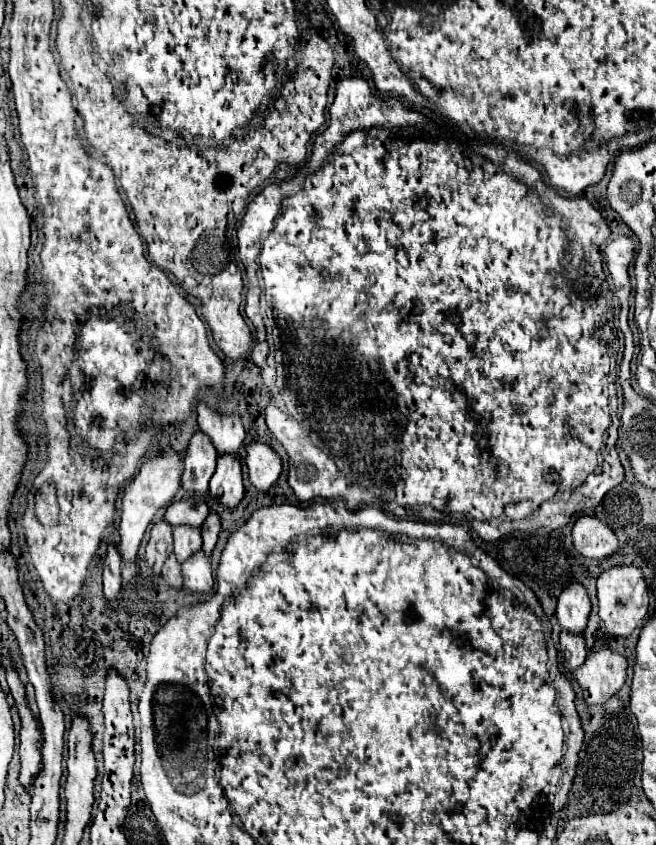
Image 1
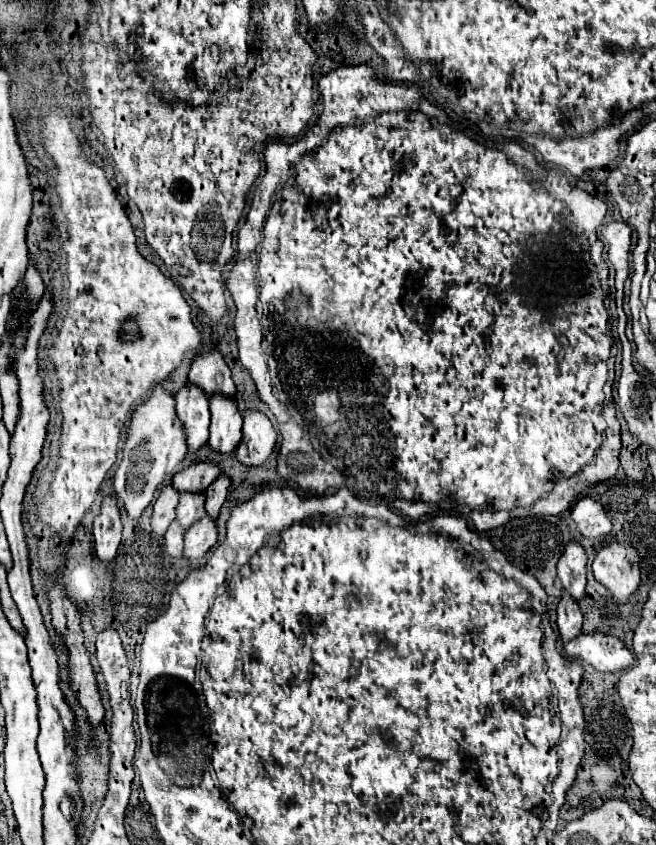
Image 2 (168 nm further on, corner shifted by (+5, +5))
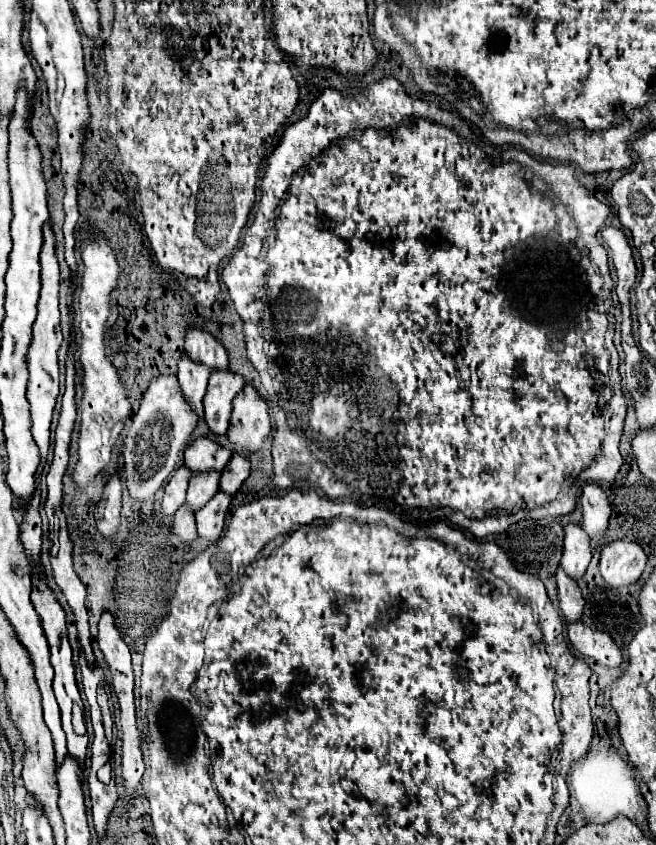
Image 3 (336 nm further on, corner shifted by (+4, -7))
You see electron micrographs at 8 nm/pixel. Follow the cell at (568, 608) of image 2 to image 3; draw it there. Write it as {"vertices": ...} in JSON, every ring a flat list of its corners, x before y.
{"vertices":[[557,569,557,597,559,597,559,607,561,607,561,613,563,613,563,619,567,623,581,621,585,601,581,597,577,583,567,579,561,569]]}

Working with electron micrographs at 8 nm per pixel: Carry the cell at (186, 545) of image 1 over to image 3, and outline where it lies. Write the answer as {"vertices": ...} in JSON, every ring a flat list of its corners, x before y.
{"vertices":[[221,473,191,477,189,489,187,489,187,501,185,501,189,511,197,513,211,501,211,497,215,497,215,493,219,491,219,477,221,477]]}

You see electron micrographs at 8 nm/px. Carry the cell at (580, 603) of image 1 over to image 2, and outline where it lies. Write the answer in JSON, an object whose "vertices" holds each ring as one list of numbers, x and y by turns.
{"vertices":[[570,541,558,559,558,577,562,587,572,593,576,601,582,599,586,587,586,551,578,541]]}

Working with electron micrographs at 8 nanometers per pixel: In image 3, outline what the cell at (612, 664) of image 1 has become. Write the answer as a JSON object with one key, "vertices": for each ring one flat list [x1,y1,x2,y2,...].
{"vertices":[[575,623,575,625,569,625,567,637,571,647,593,665,597,663,603,667,619,667,623,663,619,647,603,631,593,631,583,623]]}

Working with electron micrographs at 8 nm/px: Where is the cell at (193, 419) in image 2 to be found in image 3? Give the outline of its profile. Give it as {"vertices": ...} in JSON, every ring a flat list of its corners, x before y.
{"vertices":[[183,357,183,361,179,361,177,379,179,379,185,401,197,413,197,417,203,421,203,413,205,413,203,397,205,397,207,381,209,381,207,369,199,369,199,365,191,365,191,361,187,361,187,357]]}

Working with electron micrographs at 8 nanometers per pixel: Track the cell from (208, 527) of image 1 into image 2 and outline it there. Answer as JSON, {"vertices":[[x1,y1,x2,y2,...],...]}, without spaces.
{"vertices":[[220,475,210,489,206,489,206,511,212,517,218,517,218,511,222,507,222,503,226,501,228,495,228,487,230,487,230,477,228,475]]}

